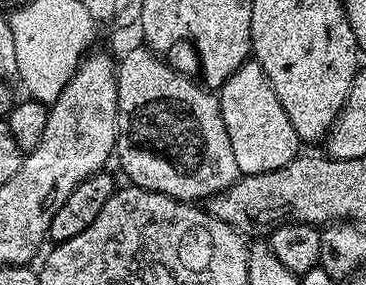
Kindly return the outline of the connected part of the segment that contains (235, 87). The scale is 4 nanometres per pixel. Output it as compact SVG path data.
M247 60L216 94L220 104L220 112L224 116L224 128L228 132L228 140L232 144L232 152L236 156L236 168L239 175L259 174L260 172L276 172L276 168L284 168L292 159L299 157L300 139L296 128L292 128L292 120L288 120L288 112L284 112L284 104L280 104L276 92L272 92L272 84L264 72L264 68L256 60Z

